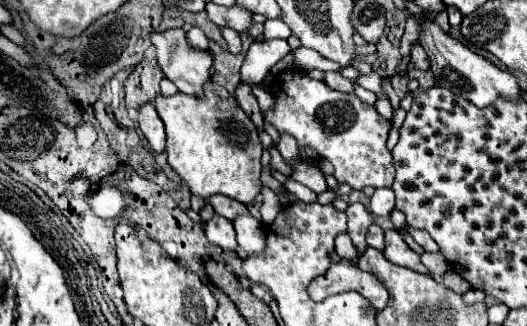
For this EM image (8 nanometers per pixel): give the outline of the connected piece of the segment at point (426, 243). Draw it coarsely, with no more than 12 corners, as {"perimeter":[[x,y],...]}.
{"perimeter":[[410,229],[410,235],[428,253],[438,253],[438,245],[422,229]]}

